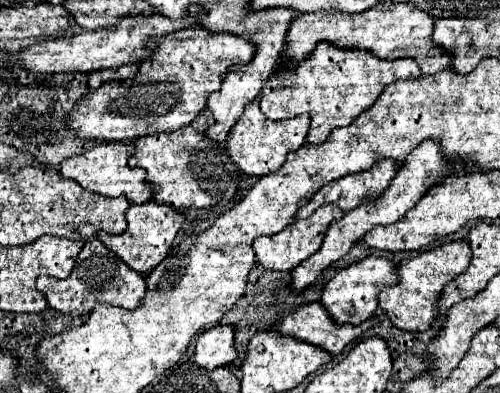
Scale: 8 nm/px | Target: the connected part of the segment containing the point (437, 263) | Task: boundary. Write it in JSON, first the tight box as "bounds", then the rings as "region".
{"bounds":[378,240,472,332],"region":[[[456,240],[456,242],[442,244],[434,250],[420,252],[414,258],[402,260],[398,266],[398,276],[400,276],[398,284],[384,288],[378,296],[380,308],[386,312],[390,322],[400,330],[408,330],[408,332],[428,330],[438,318],[436,308],[438,308],[438,300],[442,296],[444,286],[468,268],[470,256],[472,256],[472,250],[470,250],[468,242]]]}

